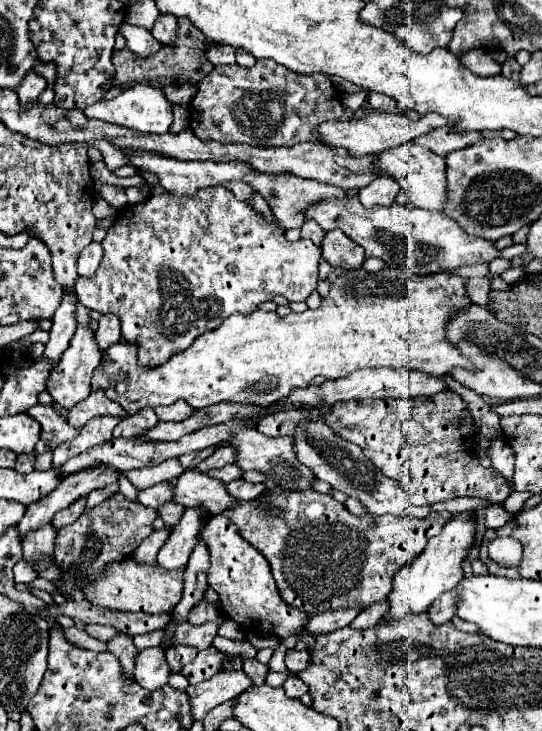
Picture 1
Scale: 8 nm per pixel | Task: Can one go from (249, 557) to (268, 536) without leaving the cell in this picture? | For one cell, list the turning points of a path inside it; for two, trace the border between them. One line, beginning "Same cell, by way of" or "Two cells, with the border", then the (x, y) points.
Two cells, with the border (221, 514), (228, 517), (238, 527), (238, 532), (240, 532), (242, 538), (254, 546), (266, 558), (271, 566), (280, 596), (284, 600)

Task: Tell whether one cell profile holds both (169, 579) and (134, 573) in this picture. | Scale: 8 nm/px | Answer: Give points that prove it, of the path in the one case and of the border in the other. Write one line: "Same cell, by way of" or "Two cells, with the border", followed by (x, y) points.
Same cell, by way of (150, 580)

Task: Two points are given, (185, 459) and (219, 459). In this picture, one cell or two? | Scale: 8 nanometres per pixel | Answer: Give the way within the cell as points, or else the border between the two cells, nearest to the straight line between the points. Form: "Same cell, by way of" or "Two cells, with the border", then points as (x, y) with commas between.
Two cells, with the border (196, 469), (200, 465), (200, 462), (206, 460), (206, 458), (209, 458), (215, 452), (215, 449)

